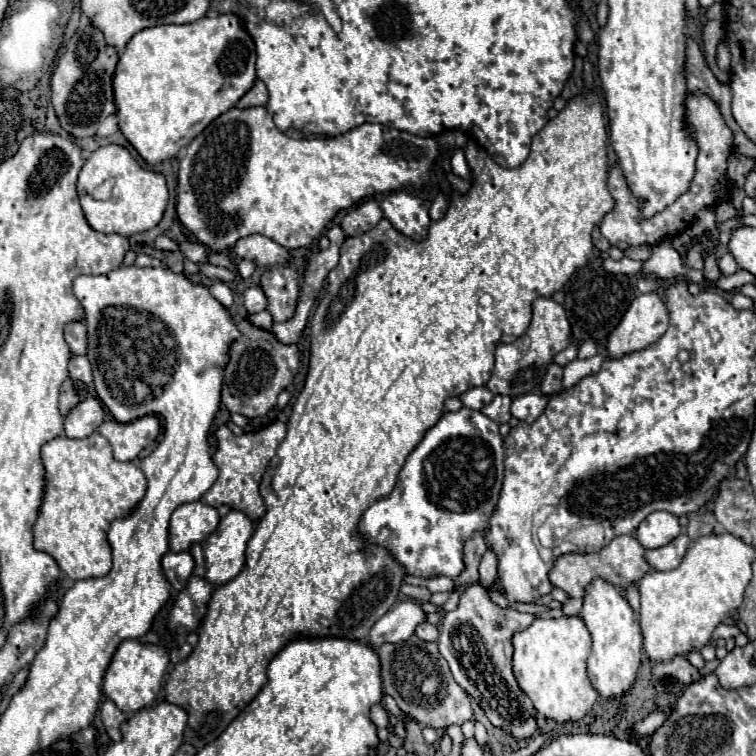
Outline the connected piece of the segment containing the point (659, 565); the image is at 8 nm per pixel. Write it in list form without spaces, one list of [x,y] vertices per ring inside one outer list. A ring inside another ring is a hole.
[[[678,535],[674,541],[670,541],[668,545],[664,547],[658,547],[658,549],[650,549],[644,553],[644,559],[648,561],[648,565],[656,571],[672,571],[680,565],[684,553],[686,553],[686,547],[688,547],[690,539],[688,535]]]

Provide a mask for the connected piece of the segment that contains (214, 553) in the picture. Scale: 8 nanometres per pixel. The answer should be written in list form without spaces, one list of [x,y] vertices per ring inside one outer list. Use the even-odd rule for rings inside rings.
[[[230,511],[226,517],[220,519],[218,529],[204,543],[200,541],[198,545],[190,547],[188,553],[194,557],[194,563],[196,563],[194,575],[202,575],[202,579],[208,579],[212,585],[222,585],[234,579],[244,567],[244,551],[246,551],[246,543],[250,541],[252,533],[254,533],[252,521],[242,511]],[[198,555],[202,555],[202,561],[204,561],[202,573],[198,573]]]

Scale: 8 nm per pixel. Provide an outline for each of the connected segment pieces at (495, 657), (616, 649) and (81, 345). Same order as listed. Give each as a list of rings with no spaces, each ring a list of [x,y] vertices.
[[[470,583],[470,589],[460,595],[458,609],[444,615],[438,639],[438,649],[448,661],[454,681],[482,707],[494,727],[506,729],[514,739],[530,739],[538,731],[536,709],[512,673],[510,641],[516,631],[526,629],[534,619],[530,613],[498,607],[482,585]]]
[[[594,577],[594,581],[590,581],[586,587],[580,617],[592,635],[592,653],[588,657],[588,677],[592,685],[606,699],[626,693],[636,679],[642,657],[642,633],[638,615],[626,597],[620,595],[620,589],[616,585],[604,581],[602,577]]]
[[[70,321],[64,329],[64,337],[74,355],[86,353],[86,325],[82,321]]]

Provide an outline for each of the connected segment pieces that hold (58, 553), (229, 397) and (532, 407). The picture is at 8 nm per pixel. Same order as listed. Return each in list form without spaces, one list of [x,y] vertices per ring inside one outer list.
[[[92,433],[84,439],[70,439],[66,435],[58,435],[52,441],[42,445],[42,465],[46,475],[46,489],[42,495],[42,505],[38,507],[38,517],[32,529],[34,547],[52,555],[58,567],[72,579],[88,579],[88,577],[104,577],[112,567],[112,549],[106,541],[106,533],[110,521],[114,517],[126,517],[140,503],[146,493],[146,477],[134,463],[120,463],[112,457],[112,447],[108,439],[100,433]]]
[[[248,319],[236,321],[242,337],[230,345],[230,361],[224,367],[222,403],[230,413],[240,413],[248,419],[266,415],[276,407],[276,397],[284,391],[298,373],[298,347],[280,343],[274,333],[254,327]]]
[[[526,393],[526,395],[520,395],[512,401],[512,415],[520,421],[526,421],[526,423],[532,423],[536,421],[544,409],[546,409],[546,403],[548,403],[548,397],[546,395],[536,395],[536,393]]]

